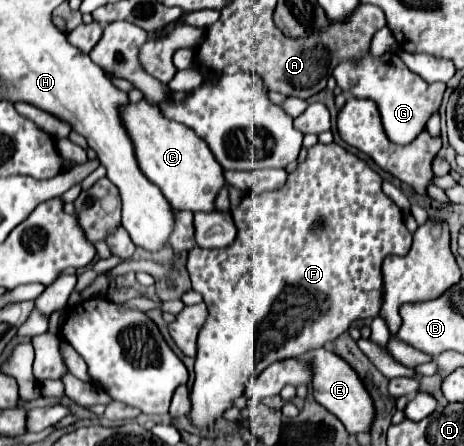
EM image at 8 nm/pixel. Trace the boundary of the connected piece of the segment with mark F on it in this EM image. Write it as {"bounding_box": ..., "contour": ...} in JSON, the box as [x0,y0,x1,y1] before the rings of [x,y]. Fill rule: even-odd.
{"bounding_box":[187,144,411,428],"contour":[[[315,144],[307,150],[305,162],[299,162],[293,172],[287,174],[287,182],[273,192],[261,192],[261,194],[247,194],[242,202],[231,210],[233,222],[237,226],[237,242],[229,244],[227,248],[219,250],[205,250],[205,248],[193,248],[187,256],[187,272],[191,278],[193,290],[203,294],[203,300],[207,304],[207,322],[203,324],[197,340],[197,356],[195,356],[195,384],[191,390],[191,404],[193,410],[189,418],[195,426],[203,428],[211,422],[215,422],[227,408],[233,406],[233,400],[237,396],[243,396],[243,388],[247,388],[247,380],[251,380],[253,374],[261,372],[275,360],[283,358],[297,358],[303,352],[311,348],[321,348],[325,342],[335,340],[341,336],[349,324],[357,318],[375,318],[383,304],[383,276],[381,276],[381,262],[389,254],[407,254],[411,248],[411,232],[403,224],[401,210],[383,194],[381,190],[381,176],[373,172],[361,158],[355,154],[343,150],[339,144]]]}

